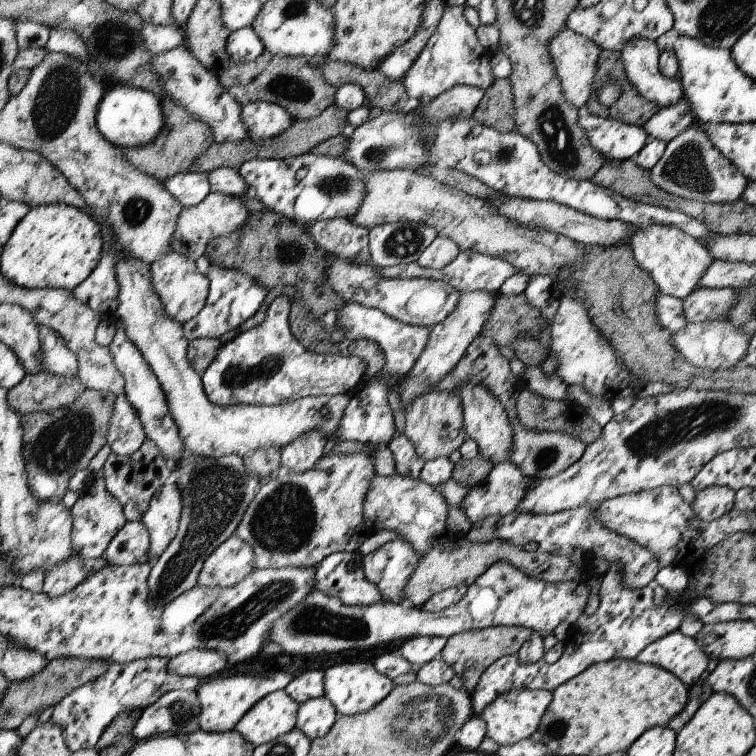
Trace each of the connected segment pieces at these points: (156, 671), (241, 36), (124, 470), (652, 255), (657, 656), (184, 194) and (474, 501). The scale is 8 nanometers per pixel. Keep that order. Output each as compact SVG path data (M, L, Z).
M147 657L123 664L112 663L105 674L76 688L56 704L51 720L63 728L71 753L81 749L95 749L109 723L123 711L143 710L169 691L194 691L200 688L202 680L171 673L169 662L167 657Z
M252 27L231 32L226 51L230 61L235 63L252 63L266 52L262 40L256 35Z
M149 439L133 454L112 453L108 456L102 470L105 474L108 493L122 504L123 514L127 521L141 521L154 494L174 476L170 462Z
M671 225L640 227L631 234L628 247L633 251L637 264L654 280L661 294L682 300L698 288L698 280L713 262L704 244Z
M675 631L644 648L635 660L661 667L676 676L687 688L692 688L698 682L701 682L701 676L704 674L710 660L703 652L700 643L694 637L689 638L684 636L682 632Z
M177 173L162 181L163 188L176 198L182 207L200 204L211 192L206 173Z
M500 462L484 483L471 488L461 508L472 524L490 516L508 516L515 512L531 480L513 463Z

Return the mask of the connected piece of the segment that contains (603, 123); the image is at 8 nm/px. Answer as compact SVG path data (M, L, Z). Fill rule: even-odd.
M586 105L578 109L578 115L578 125L586 132L592 147L602 153L606 160L633 159L648 142L643 125L594 116Z

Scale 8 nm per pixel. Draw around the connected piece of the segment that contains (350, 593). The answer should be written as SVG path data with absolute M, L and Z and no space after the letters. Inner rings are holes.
M338 552L330 554L313 567L313 588L337 597L347 606L369 606L383 600L383 595L374 583L370 583L362 569L363 555L355 552Z

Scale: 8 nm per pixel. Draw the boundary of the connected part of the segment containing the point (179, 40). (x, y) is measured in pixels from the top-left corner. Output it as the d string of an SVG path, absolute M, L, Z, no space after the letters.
M144 22L142 35L145 46L154 56L168 53L174 48L186 45L185 30L176 23L174 25L161 26Z

